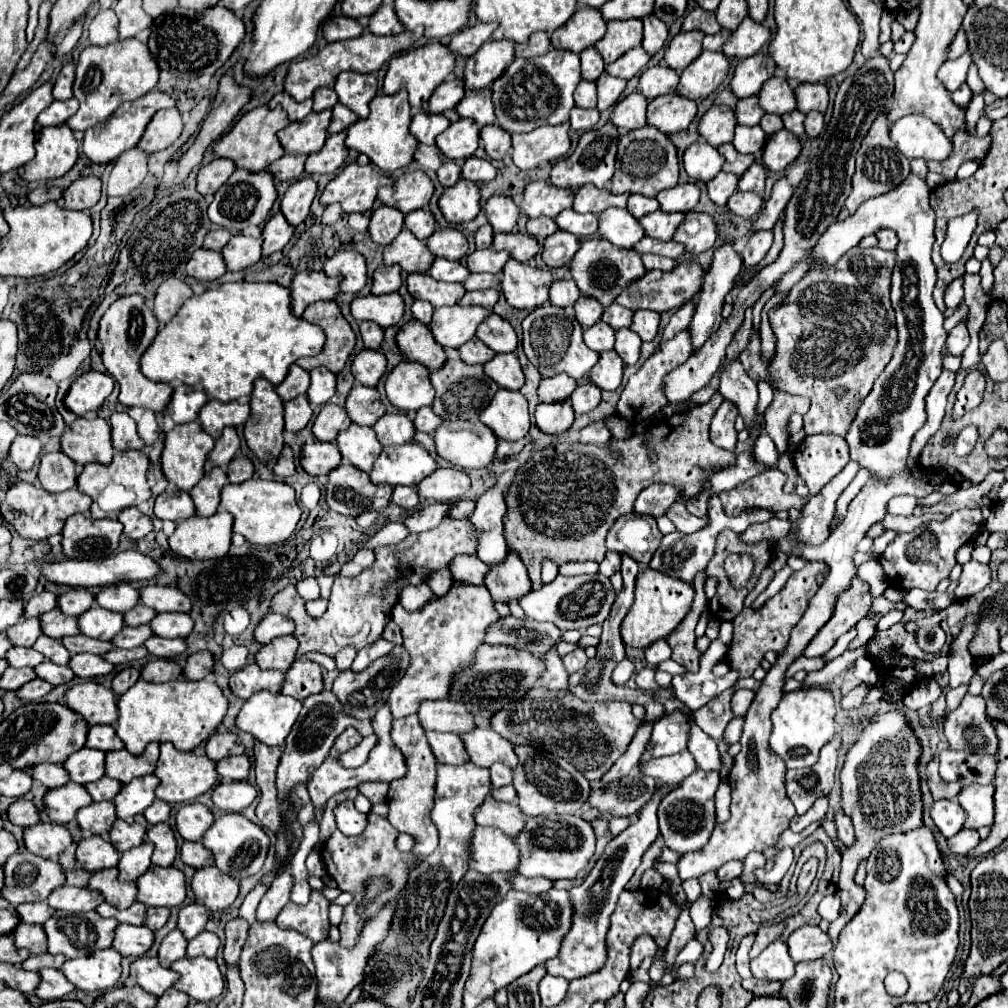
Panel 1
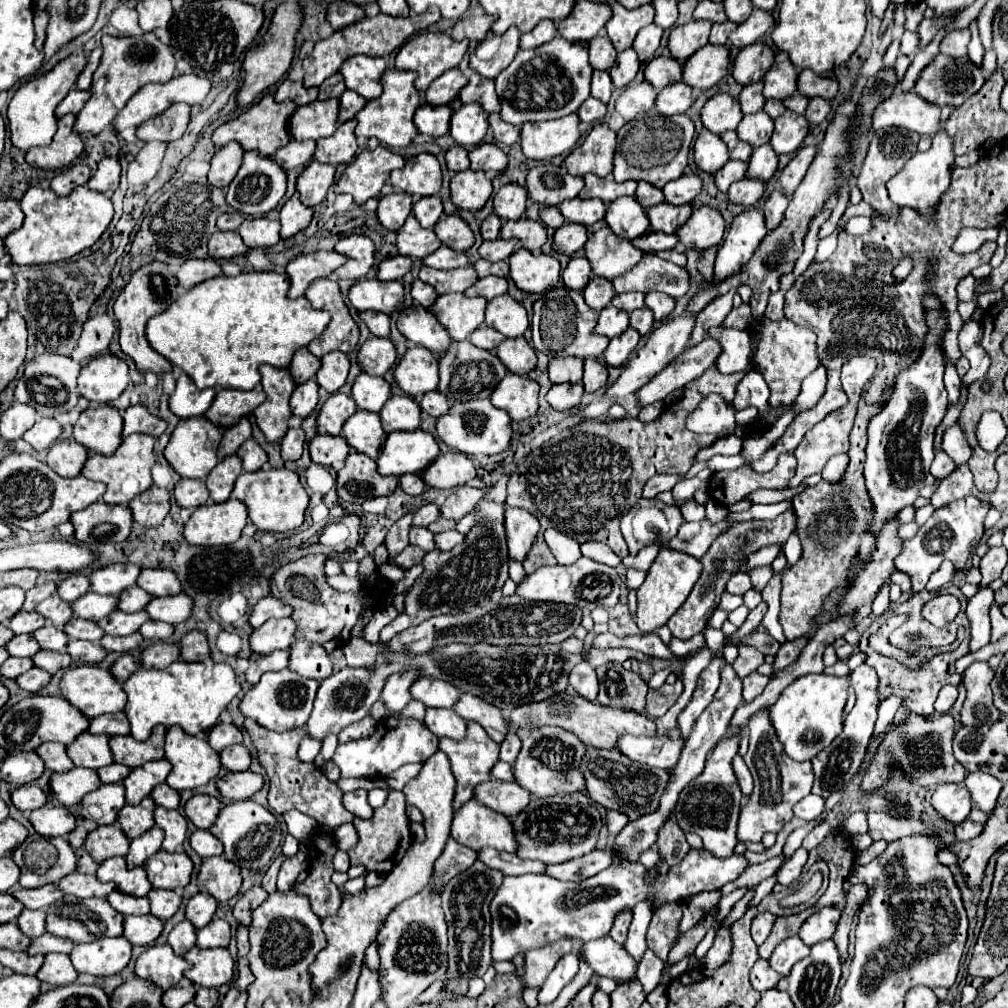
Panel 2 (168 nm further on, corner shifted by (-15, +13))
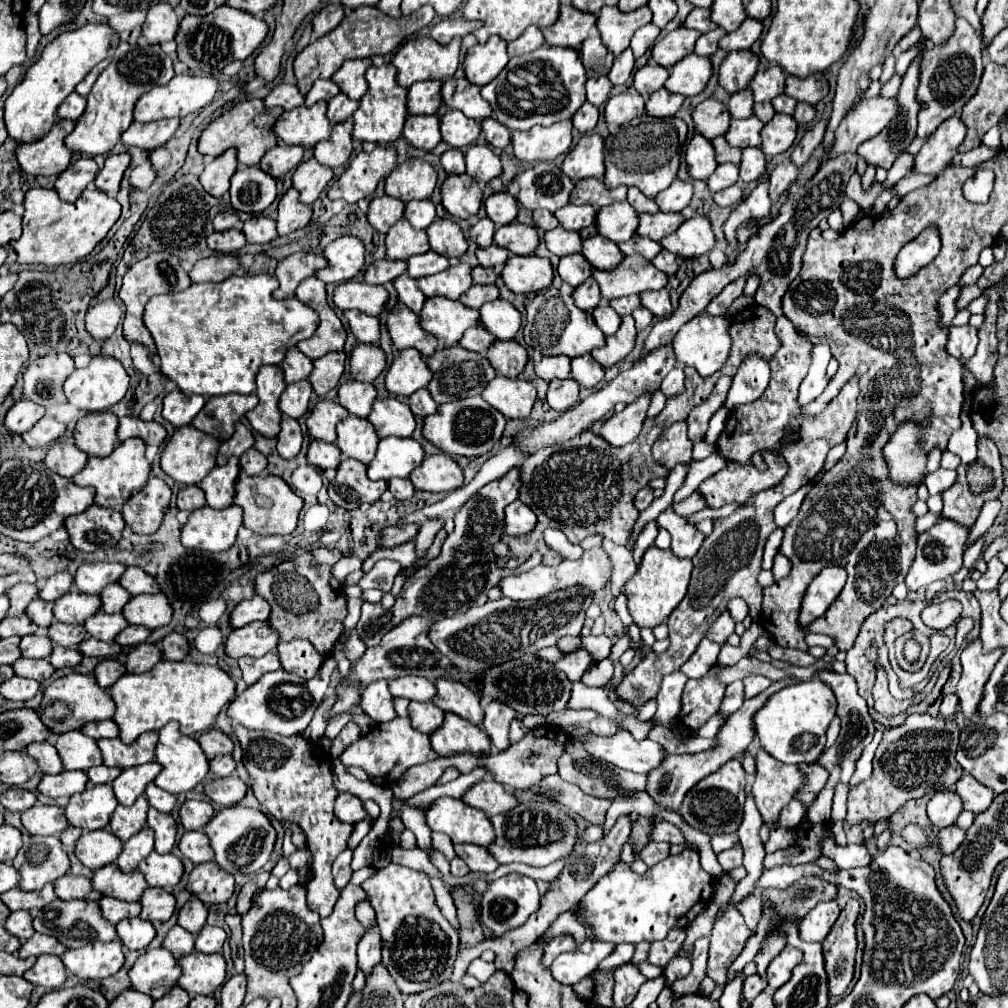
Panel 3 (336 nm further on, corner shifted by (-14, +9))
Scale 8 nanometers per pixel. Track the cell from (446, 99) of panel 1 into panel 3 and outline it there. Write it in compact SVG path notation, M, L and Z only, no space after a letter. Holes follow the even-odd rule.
M416 82L408 88L408 114L436 114L442 82Z

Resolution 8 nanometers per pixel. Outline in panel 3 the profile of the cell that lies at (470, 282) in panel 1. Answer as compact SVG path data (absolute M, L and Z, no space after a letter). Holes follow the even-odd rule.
M476 266L476 268L472 268L472 280L474 280L474 284L494 284L496 274L492 268Z

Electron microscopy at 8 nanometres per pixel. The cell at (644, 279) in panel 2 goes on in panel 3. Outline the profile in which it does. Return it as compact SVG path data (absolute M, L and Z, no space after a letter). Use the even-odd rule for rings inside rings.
M626 256L614 270L608 272L592 268L592 278L598 282L600 294L606 300L668 286L668 276L642 256Z

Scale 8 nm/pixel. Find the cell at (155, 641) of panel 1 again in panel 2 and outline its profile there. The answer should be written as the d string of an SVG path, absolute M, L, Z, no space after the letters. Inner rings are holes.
M149 620L145 622L139 632L143 634L143 638L147 640L167 640L173 632L175 632L175 626L171 624L165 624L165 622L155 622L155 620Z

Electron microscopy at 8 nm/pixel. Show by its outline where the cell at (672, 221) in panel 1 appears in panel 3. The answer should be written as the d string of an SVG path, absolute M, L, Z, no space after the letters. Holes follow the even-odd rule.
M658 212L658 214L638 214L638 234L652 238L652 240L662 240L664 236L670 236L672 232L678 230L678 226L684 222L682 214L674 212Z

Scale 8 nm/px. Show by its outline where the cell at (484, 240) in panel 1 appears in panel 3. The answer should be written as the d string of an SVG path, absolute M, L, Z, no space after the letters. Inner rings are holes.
M482 218L478 220L478 224L474 224L470 228L470 238L472 242L476 242L480 248L488 248L492 244L492 236L494 236L494 222L490 218Z

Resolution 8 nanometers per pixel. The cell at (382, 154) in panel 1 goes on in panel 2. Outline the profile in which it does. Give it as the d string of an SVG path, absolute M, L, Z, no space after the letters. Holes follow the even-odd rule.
M387 70L383 74L383 78L381 78L381 84L383 84L383 94L379 98L375 98L375 100L369 100L365 104L365 108L361 108L361 112L357 114L359 124L357 124L355 134L359 138L375 136L387 148L403 150L403 148L411 146L415 136L419 134L419 130L415 130L415 124L413 124L413 114L421 106L419 92L415 90L415 74L413 72Z

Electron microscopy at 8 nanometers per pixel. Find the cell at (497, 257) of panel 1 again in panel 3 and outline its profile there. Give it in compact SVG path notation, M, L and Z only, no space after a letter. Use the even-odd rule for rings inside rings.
M492 244L488 248L478 248L476 256L478 256L480 266L486 266L486 268L496 268L498 266L500 268L508 260L508 250L502 250L500 246Z

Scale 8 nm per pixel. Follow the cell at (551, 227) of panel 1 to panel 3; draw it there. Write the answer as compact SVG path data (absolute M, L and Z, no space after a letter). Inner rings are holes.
M536 210L536 212L534 212L534 224L536 224L538 228L542 228L542 230L554 230L554 228L558 226L558 220L556 220L554 214L548 212L548 210Z

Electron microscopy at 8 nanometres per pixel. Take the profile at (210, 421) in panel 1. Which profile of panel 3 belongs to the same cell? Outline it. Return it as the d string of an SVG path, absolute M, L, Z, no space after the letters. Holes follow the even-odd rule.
M228 394L228 396L214 396L202 408L202 414L194 418L194 428L214 434L214 438L226 440L234 432L234 424L250 412L258 404L256 394Z

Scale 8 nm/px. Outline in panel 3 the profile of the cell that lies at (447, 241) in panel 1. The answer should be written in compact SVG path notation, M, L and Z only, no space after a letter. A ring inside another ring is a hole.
M448 218L444 220L434 220L428 230L428 242L430 242L430 248L434 252L438 252L440 256L446 256L446 258L460 258L468 244L466 244L466 238L460 230L460 226Z

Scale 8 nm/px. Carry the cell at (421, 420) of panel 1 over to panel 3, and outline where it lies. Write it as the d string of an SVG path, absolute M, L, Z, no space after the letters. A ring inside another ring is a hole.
M426 388L414 392L414 394L408 398L408 406L410 406L412 414L414 414L414 416L420 416L420 418L434 414L434 410L438 408L438 404L432 400L432 396L430 396L430 392L428 392Z

